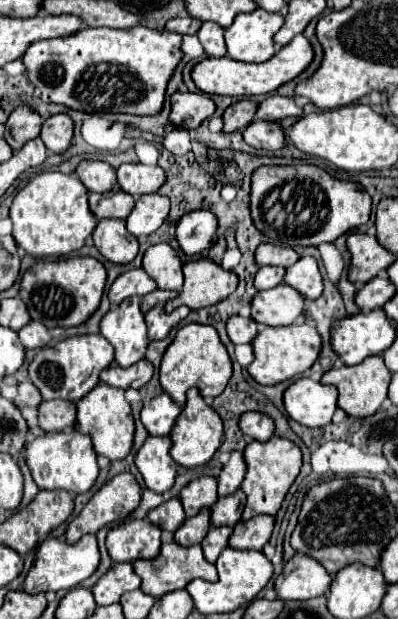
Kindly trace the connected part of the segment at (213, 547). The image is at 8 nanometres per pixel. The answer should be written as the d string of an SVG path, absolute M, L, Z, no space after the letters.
M224 526L224 528L210 528L208 536L202 540L202 548L204 548L204 556L208 562L214 562L220 552L224 548L228 548L228 538L232 534L232 528Z

